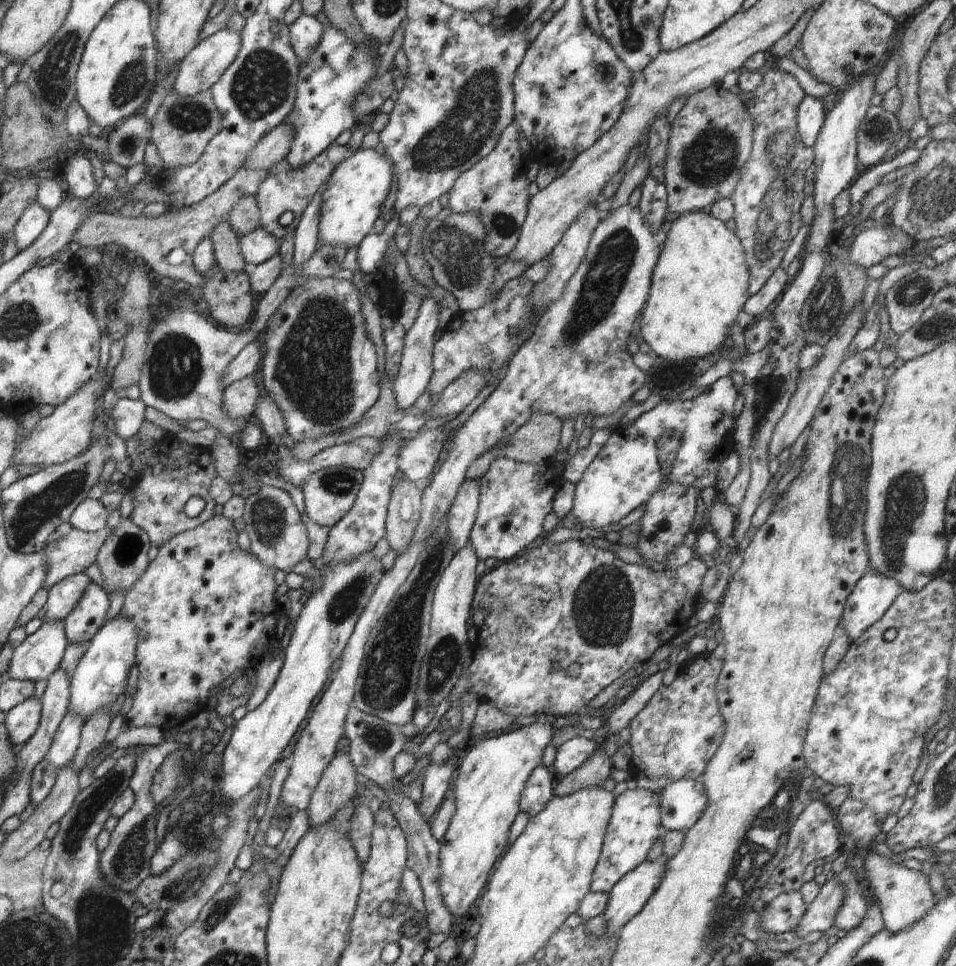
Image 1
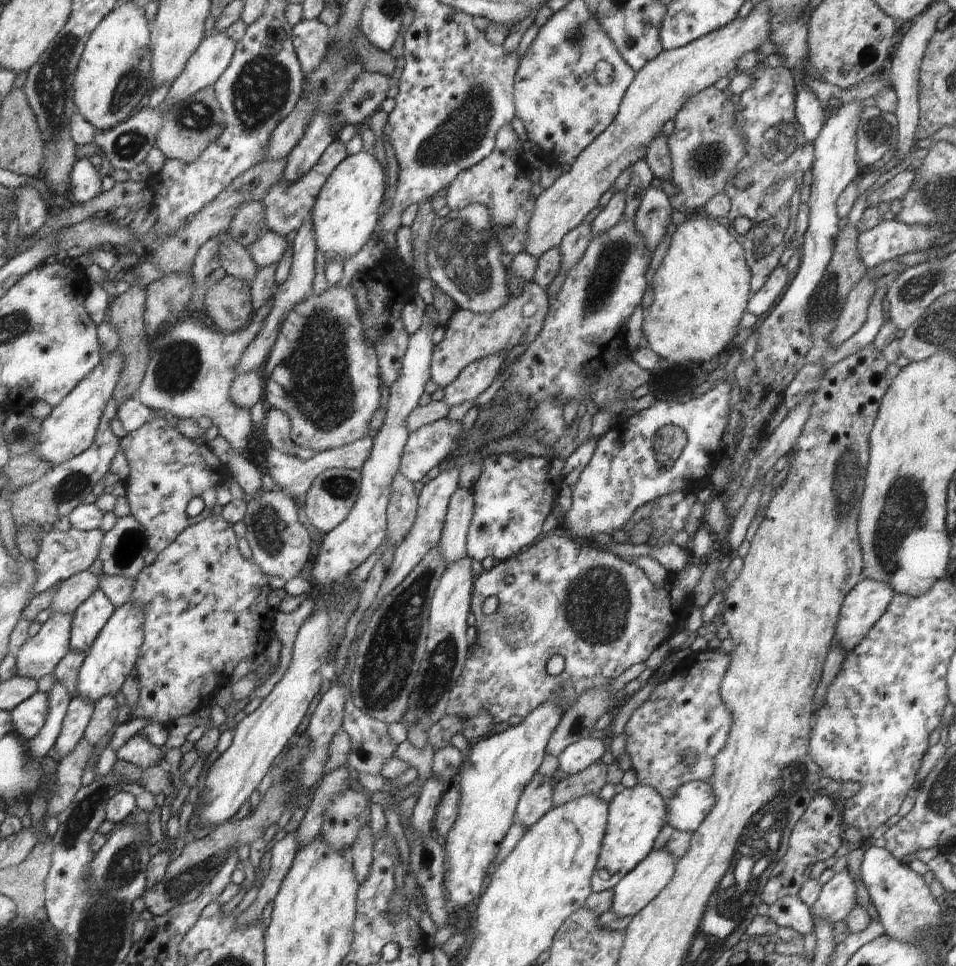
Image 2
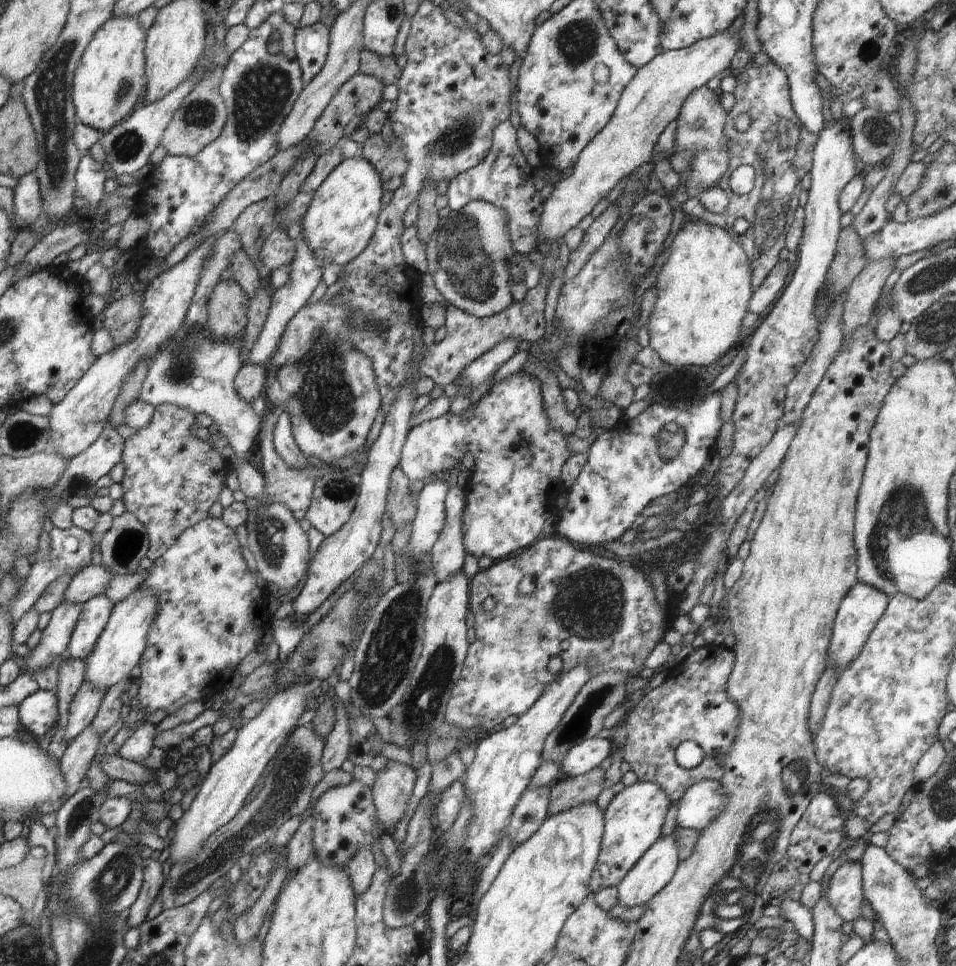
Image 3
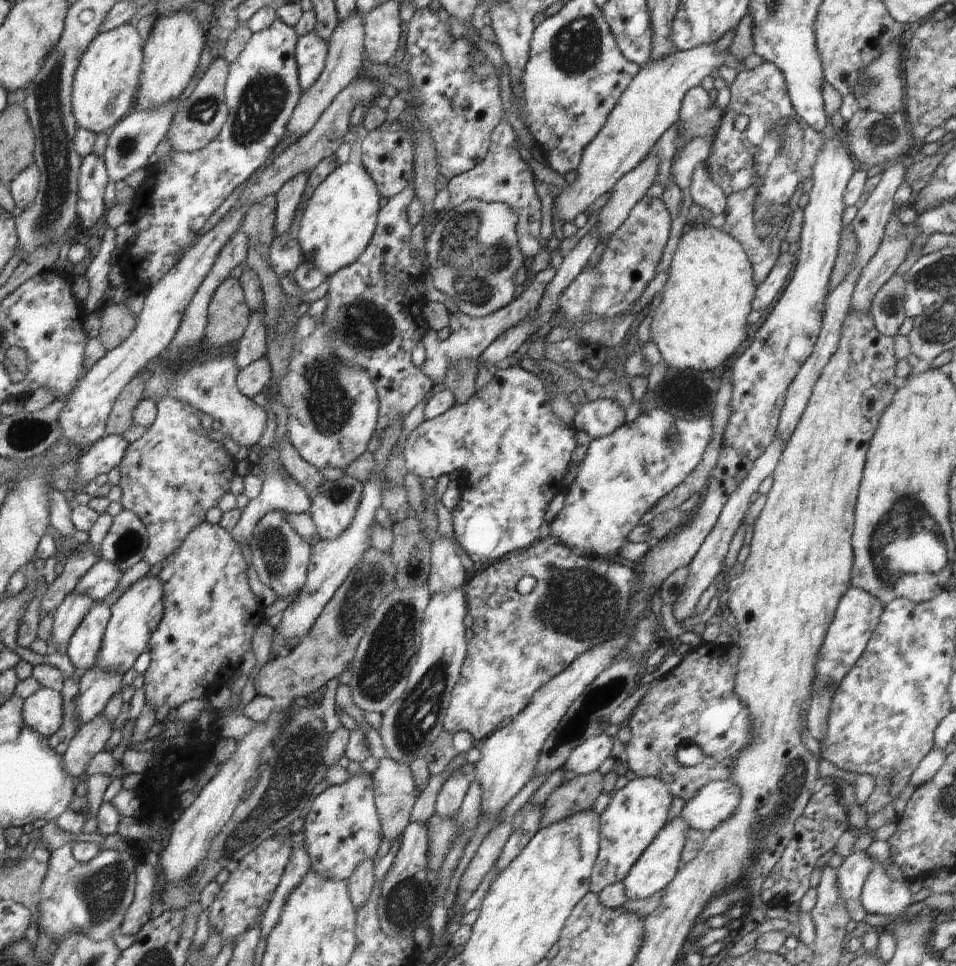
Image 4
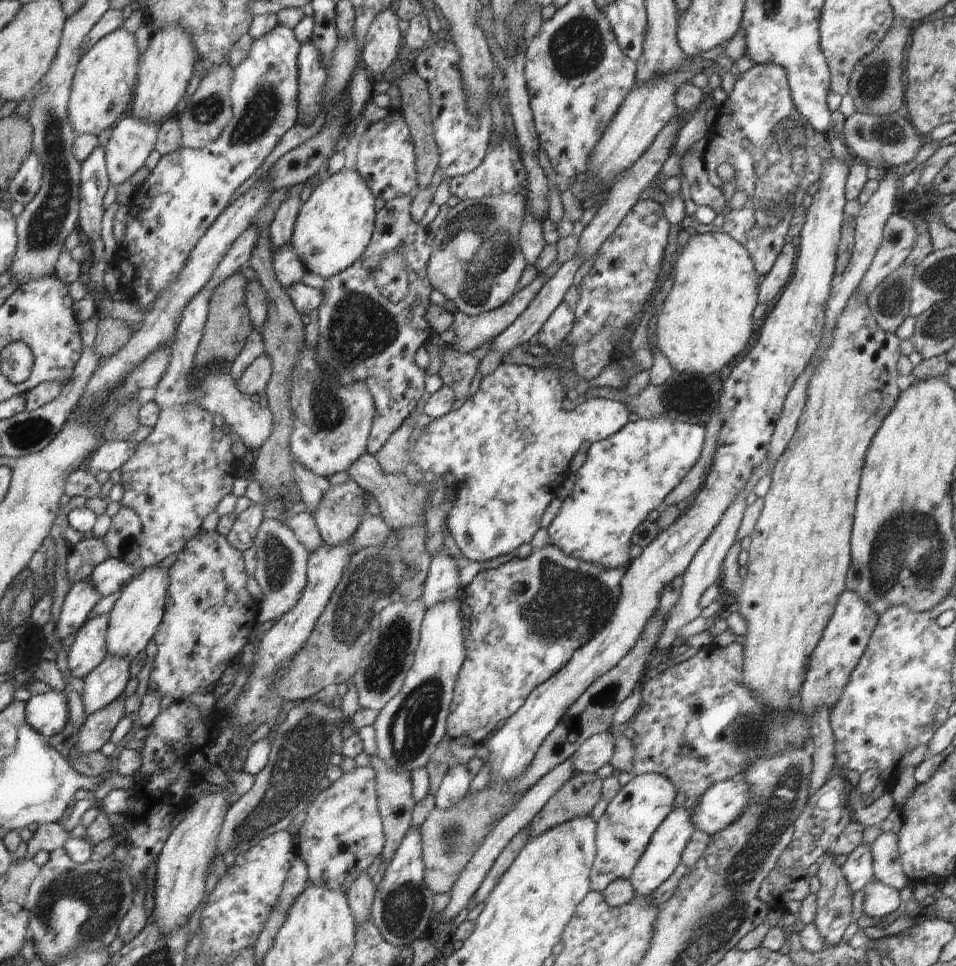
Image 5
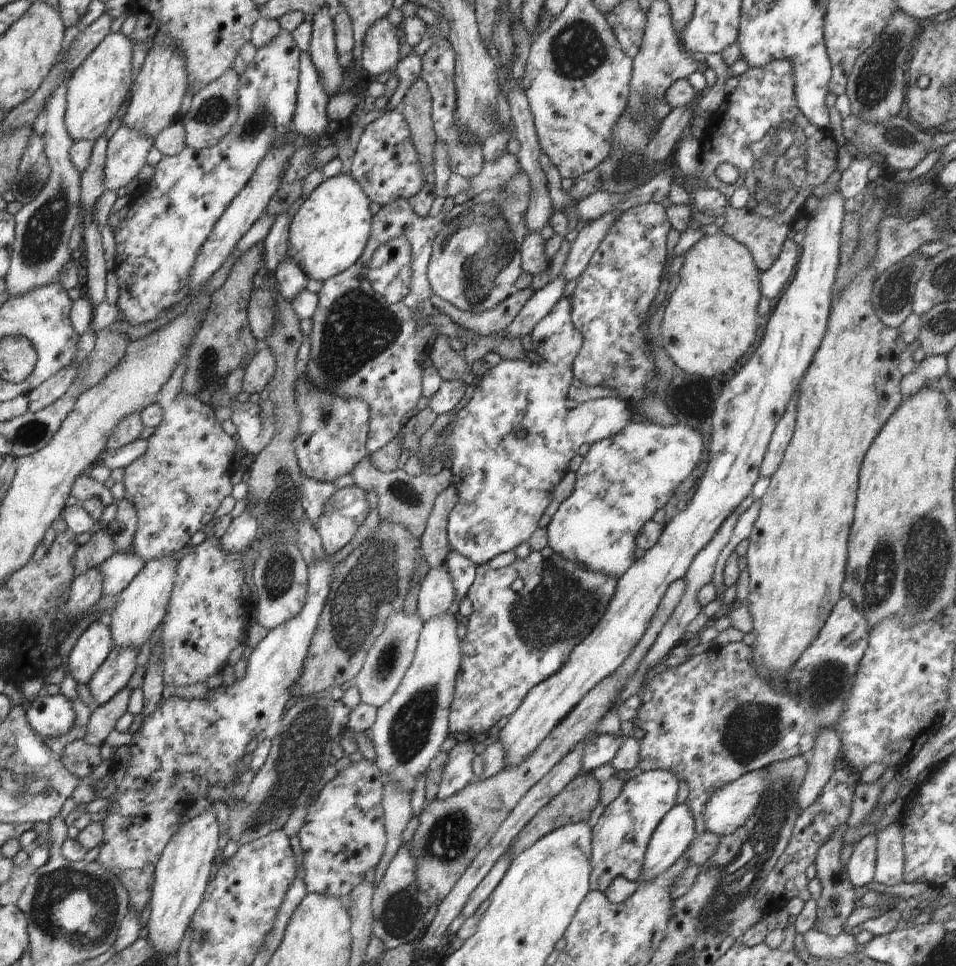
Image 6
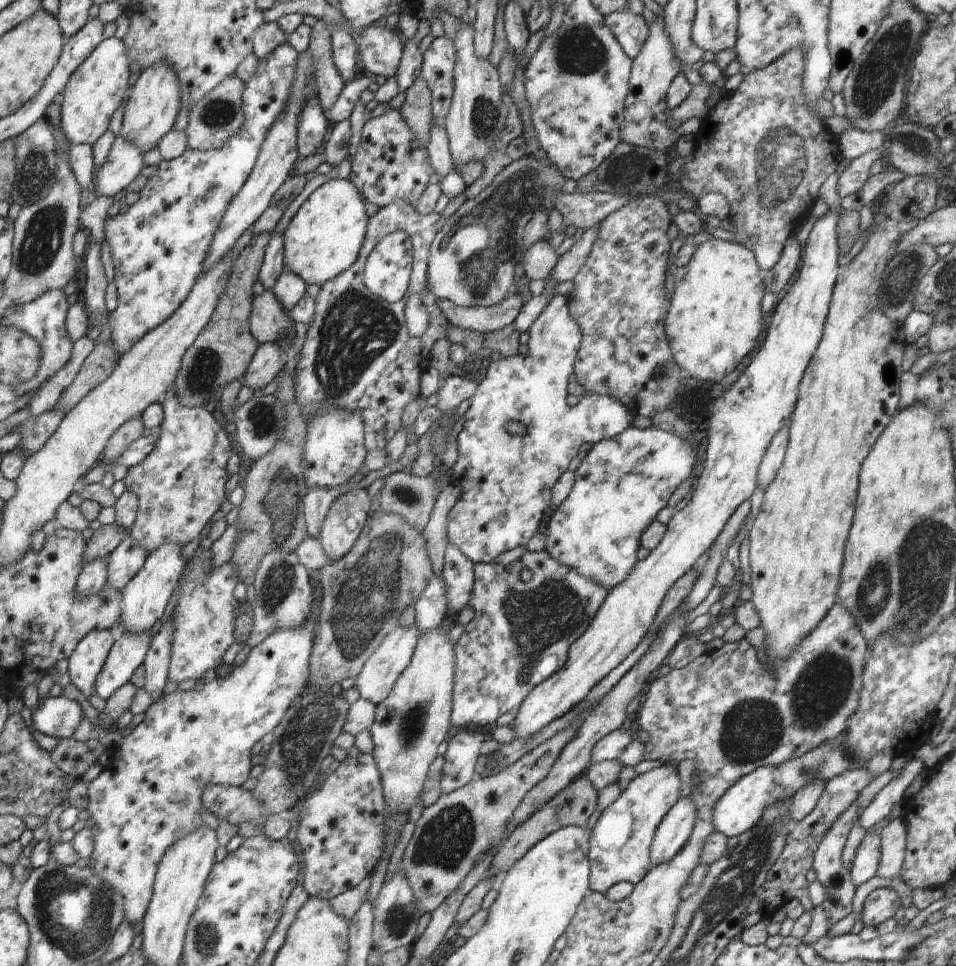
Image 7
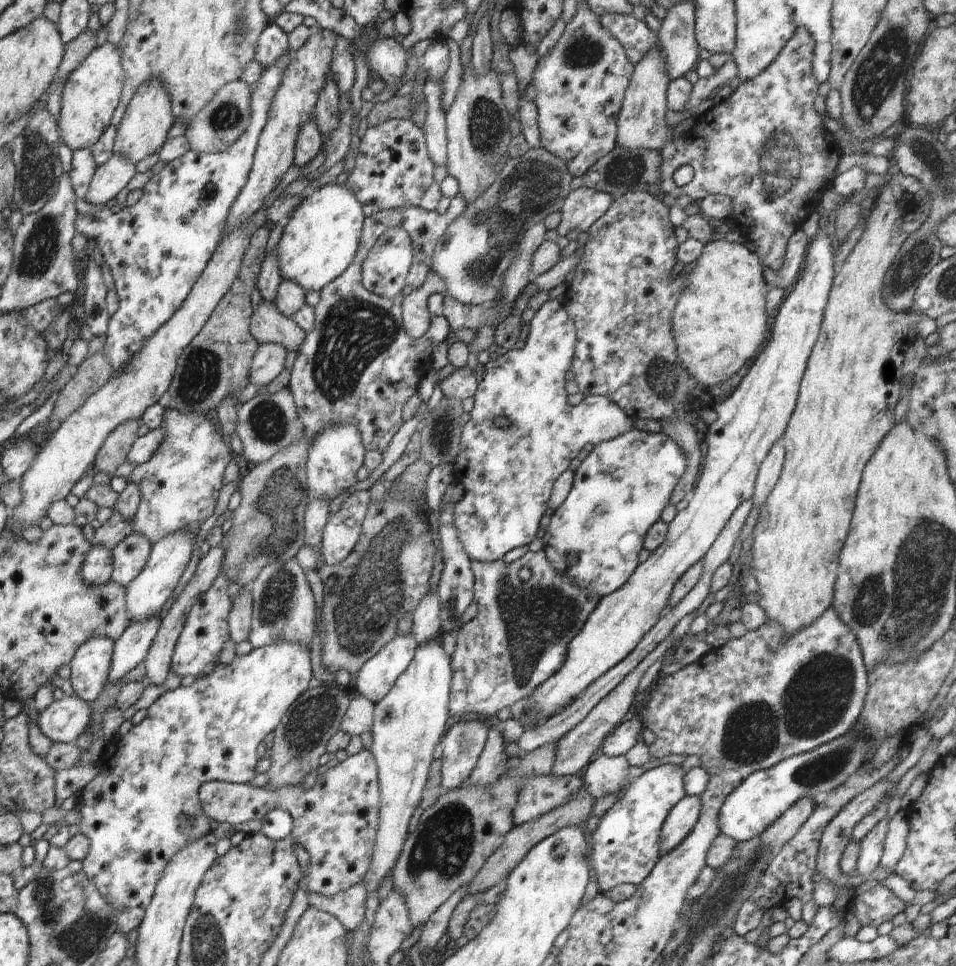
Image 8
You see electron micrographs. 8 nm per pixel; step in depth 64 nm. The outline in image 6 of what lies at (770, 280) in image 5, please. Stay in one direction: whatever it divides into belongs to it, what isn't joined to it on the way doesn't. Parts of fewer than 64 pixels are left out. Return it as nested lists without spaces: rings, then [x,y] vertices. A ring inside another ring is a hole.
[[[786,239],[772,268],[760,275],[762,297],[774,300],[776,296],[782,294],[788,280],[792,278],[794,266],[797,266],[799,251],[799,244],[796,244],[793,239]]]

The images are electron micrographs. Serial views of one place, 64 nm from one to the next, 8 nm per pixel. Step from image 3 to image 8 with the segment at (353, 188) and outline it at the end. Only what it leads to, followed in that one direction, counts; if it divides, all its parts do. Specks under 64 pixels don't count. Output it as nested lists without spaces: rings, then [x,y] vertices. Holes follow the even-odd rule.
[[[331,184],[310,192],[304,202],[296,208],[288,222],[284,223],[283,233],[276,246],[278,270],[282,280],[296,282],[304,292],[321,292],[339,274],[342,274],[352,260],[364,226],[363,204],[346,184]]]

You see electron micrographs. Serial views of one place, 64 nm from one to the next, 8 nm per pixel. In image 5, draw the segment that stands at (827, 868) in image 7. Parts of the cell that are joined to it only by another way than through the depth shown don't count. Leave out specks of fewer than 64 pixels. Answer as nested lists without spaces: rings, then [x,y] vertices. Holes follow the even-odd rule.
[[[829,851],[818,870],[820,890],[816,893],[817,908],[813,923],[822,938],[826,938],[826,949],[838,945],[846,928],[852,922],[852,897],[854,892],[835,863],[836,854]]]

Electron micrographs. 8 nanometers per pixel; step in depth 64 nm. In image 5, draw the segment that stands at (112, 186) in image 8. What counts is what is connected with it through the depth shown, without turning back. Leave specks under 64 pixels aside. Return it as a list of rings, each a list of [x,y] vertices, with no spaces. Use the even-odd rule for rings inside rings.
[[[128,113],[120,118],[111,139],[105,144],[105,161],[110,185],[120,186],[146,164],[146,158],[155,149],[158,122],[138,120]]]

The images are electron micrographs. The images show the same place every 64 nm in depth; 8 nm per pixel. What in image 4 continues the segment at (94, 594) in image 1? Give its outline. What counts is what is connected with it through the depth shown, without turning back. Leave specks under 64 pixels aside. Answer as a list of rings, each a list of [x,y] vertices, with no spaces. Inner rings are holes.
[[[94,601],[94,606],[72,635],[66,652],[76,671],[90,670],[96,664],[110,616],[110,604]]]

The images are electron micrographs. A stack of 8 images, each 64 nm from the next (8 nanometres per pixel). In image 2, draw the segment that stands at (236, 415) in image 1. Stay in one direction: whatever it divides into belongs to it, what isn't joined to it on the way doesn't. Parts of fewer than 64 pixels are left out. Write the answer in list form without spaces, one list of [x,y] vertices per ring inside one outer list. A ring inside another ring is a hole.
[[[248,372],[234,377],[230,387],[230,400],[244,410],[250,410],[256,402],[263,399],[264,380],[262,372]]]

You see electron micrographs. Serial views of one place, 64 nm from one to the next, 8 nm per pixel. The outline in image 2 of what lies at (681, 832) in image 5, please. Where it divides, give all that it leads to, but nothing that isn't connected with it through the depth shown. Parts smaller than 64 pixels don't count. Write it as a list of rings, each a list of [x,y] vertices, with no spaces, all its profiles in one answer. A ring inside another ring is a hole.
[[[666,846],[650,850],[650,854],[646,854],[646,858],[612,889],[612,912],[618,918],[638,914],[668,886],[674,876],[676,861]]]

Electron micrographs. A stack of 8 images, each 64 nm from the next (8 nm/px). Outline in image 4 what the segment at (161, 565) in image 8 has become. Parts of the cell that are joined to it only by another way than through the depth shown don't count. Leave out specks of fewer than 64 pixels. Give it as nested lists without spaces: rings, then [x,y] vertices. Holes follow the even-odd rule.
[[[148,576],[138,579],[133,583],[117,602],[111,606],[111,616],[108,621],[102,648],[98,652],[96,664],[93,668],[104,670],[104,672],[116,672],[124,675],[136,662],[136,658],[146,651],[150,637],[163,615],[163,602],[161,582],[158,576]]]

